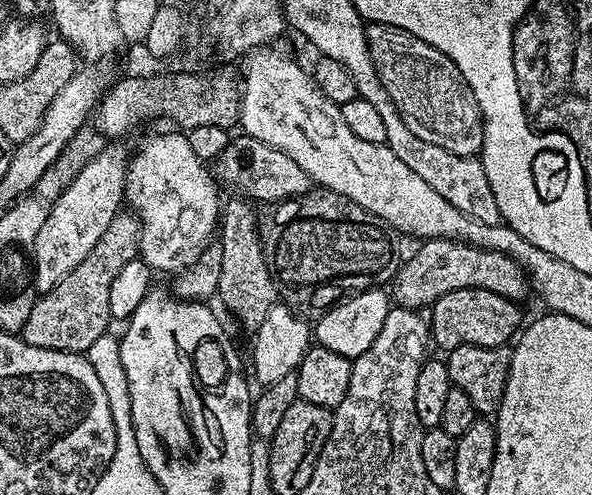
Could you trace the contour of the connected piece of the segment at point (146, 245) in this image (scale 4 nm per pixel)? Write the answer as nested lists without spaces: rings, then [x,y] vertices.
[[[181,131],[161,133],[150,141],[145,141],[132,154],[125,183],[124,200],[128,208],[139,218],[141,235],[139,238],[139,257],[150,269],[176,274],[186,266],[193,265],[200,259],[206,246],[214,240],[215,230],[219,225],[219,200],[217,201],[218,182],[211,174],[206,162],[191,151],[188,136]]]

